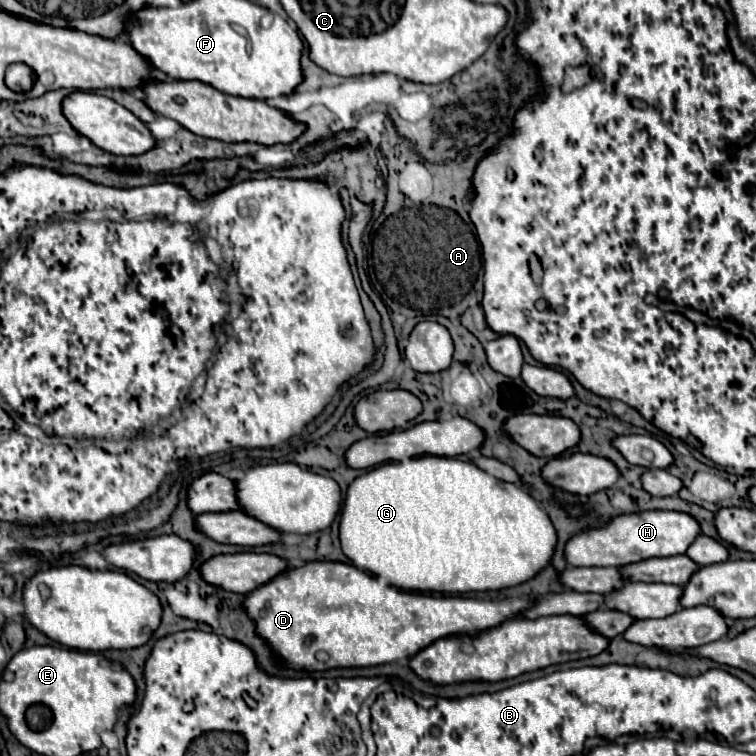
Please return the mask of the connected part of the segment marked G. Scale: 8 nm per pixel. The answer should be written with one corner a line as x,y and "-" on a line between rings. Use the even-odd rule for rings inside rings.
420,456
404,462
386,462
376,466
364,474
360,474
346,490
342,516
340,516
340,542
342,552
354,562
358,568
368,570
376,576
382,576
392,586
402,590
418,590
418,592
482,592
482,590
500,590
522,584
536,576
552,558
556,546
556,530
544,512
544,508
518,484
502,482
484,470
476,468
472,462
462,462
458,458
438,458
438,456

